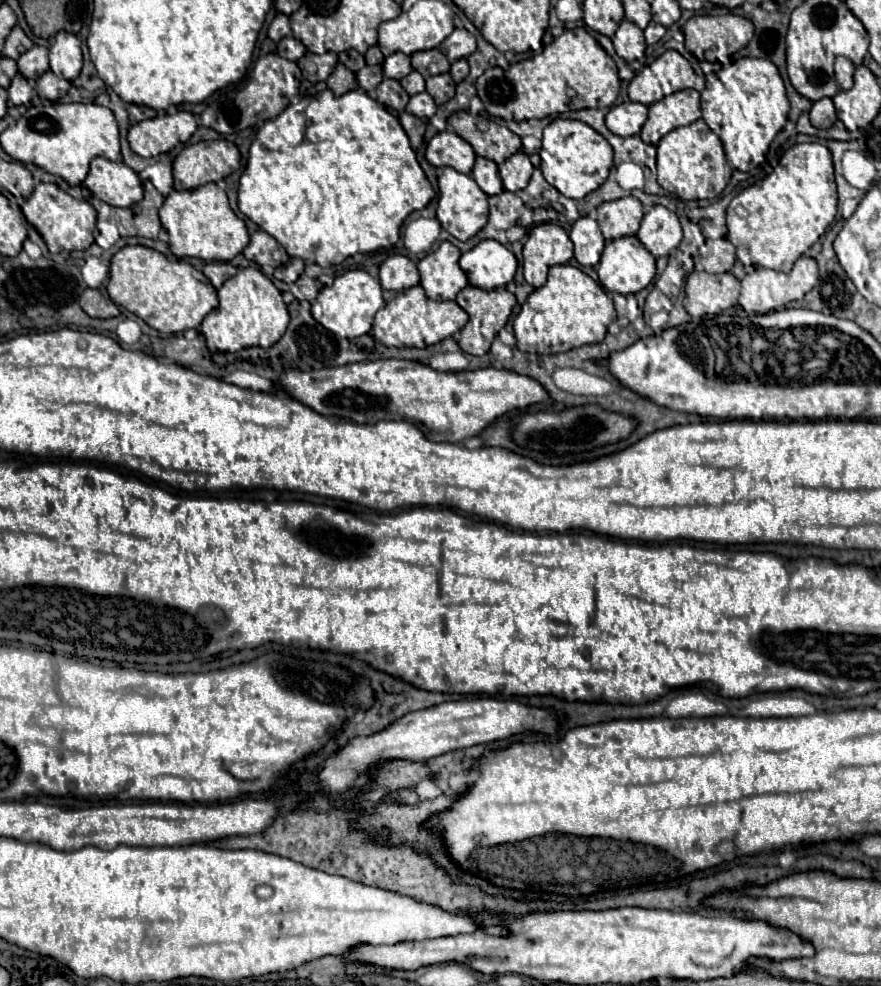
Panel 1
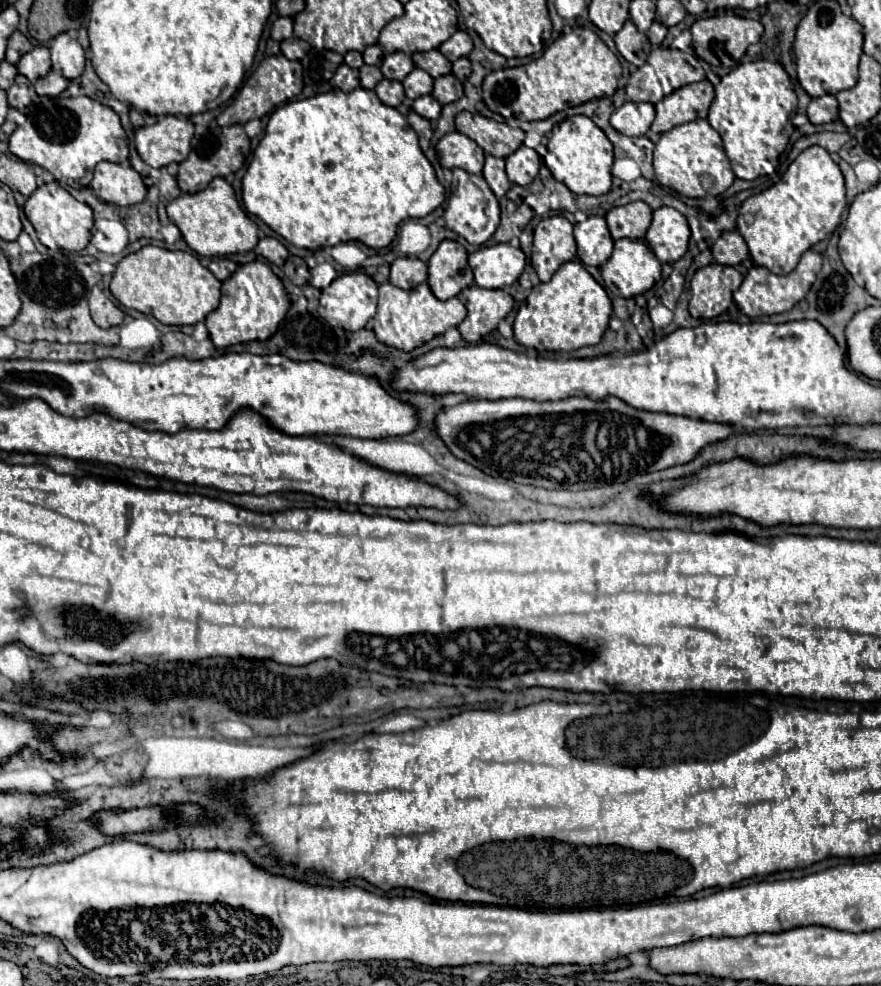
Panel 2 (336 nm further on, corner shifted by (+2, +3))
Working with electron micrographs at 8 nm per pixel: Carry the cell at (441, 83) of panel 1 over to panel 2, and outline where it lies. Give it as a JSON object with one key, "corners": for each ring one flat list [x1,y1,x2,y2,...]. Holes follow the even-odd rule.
{"corners":[[444,75,434,79,434,91,432,97,436,97,436,101,440,101,442,105,446,103,454,103,464,95,462,91,462,83,454,77,454,75]]}

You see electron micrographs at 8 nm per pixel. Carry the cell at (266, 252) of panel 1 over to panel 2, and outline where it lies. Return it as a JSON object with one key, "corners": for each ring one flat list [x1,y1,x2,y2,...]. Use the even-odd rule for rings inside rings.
{"corners":[[264,237,264,239,260,239,258,245,254,247,254,253,266,257,270,263,274,263,274,265,278,265,278,267,282,267,284,261,288,259,288,249,286,249,278,239,274,239,274,237]]}

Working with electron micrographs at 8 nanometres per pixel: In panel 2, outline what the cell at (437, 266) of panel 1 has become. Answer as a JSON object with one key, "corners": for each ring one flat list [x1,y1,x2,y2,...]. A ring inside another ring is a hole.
{"corners":[[450,239,440,243,428,261,428,285,440,301,456,297,462,289,474,285,468,253,460,243]]}

